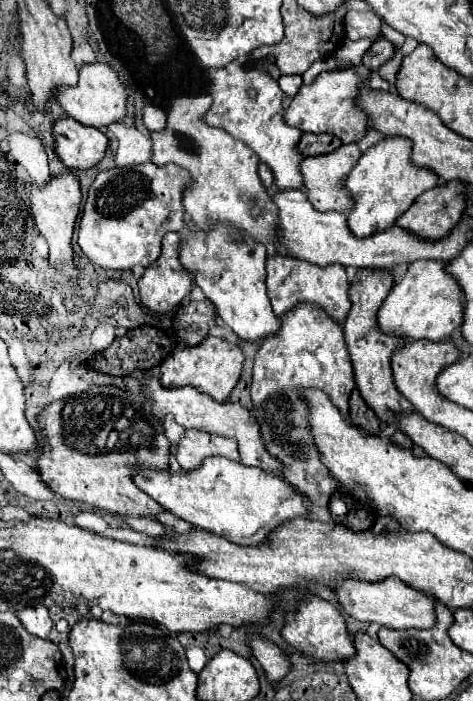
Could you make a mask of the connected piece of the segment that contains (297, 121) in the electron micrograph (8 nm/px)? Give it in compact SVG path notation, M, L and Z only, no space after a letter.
M355 68L339 70L339 72L321 72L311 86L301 86L299 94L291 100L285 110L285 120L289 126L297 126L303 132L329 132L341 138L343 144L359 142L369 126L369 118L357 108L357 96L365 86L365 78L357 74Z

